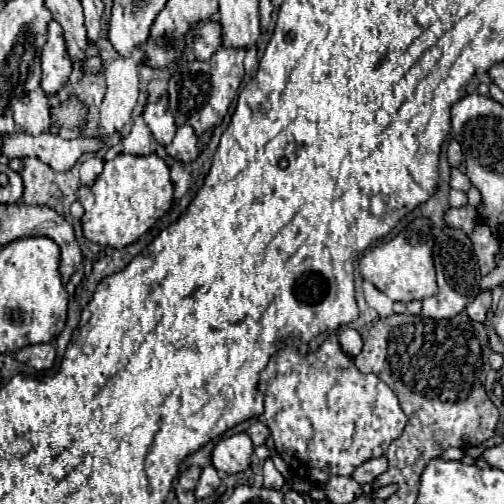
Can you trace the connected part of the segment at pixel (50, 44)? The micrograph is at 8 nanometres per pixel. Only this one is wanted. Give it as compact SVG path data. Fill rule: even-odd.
M51 21L47 25L47 43L41 53L41 71L41 87L45 95L55 95L61 91L73 71L71 57L67 57L63 29L57 21Z

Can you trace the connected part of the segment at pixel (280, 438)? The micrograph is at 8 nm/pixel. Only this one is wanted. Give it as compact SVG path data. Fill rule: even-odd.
M335 337L327 339L317 351L307 355L297 353L295 347L279 349L261 371L259 389L265 393L263 417L271 429L279 457L289 465L295 477L315 485L323 485L333 475L351 477L355 467L381 457L407 425L407 415L399 407L391 387L371 373L361 373Z

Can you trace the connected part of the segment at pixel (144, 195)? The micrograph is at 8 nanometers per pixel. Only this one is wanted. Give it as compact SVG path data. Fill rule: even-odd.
M119 153L113 161L105 161L105 169L97 175L93 185L79 187L77 199L85 209L81 223L83 235L89 241L115 249L127 247L155 227L155 221L169 211L173 199L169 167L155 153L147 157Z

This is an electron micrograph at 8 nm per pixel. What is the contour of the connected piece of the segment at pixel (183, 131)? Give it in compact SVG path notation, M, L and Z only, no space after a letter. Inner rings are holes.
M181 125L177 129L175 139L165 149L173 159L177 159L181 163L191 163L199 155L199 137L191 129L191 125Z

